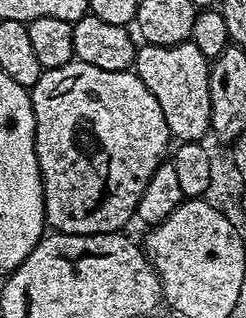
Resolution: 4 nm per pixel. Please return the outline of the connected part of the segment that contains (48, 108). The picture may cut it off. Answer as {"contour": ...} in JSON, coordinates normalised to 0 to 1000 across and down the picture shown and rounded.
{"contour":[[[297,186],[280,201],[240,214],[183,217],[167,245],[146,258],[146,270],[118,280],[118,296],[138,349],[138,469],[171,550],[171,607],[179,610],[191,708],[220,730],[272,730],[313,742],[496,730],[508,720],[508,704],[528,689],[537,695],[549,689],[569,610],[585,610],[585,585],[602,585],[618,547],[634,547],[634,535],[679,500],[699,465],[699,431],[683,409],[683,384],[667,384],[667,346],[650,346],[650,321],[634,321],[618,283],[602,283],[602,270],[585,270],[585,258],[541,220],[443,226],[439,220],[402,220],[394,208],[358,208],[358,195]]]}

